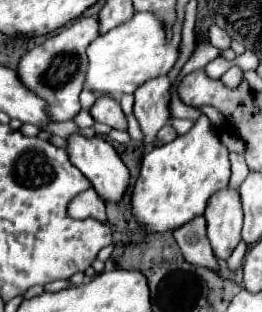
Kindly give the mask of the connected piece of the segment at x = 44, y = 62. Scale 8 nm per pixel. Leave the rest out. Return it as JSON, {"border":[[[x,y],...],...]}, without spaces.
{"border":[[[95,17],[77,19],[69,27],[59,29],[55,35],[51,35],[43,45],[37,45],[35,49],[27,51],[17,67],[17,75],[29,91],[37,93],[47,103],[49,117],[53,121],[69,121],[73,119],[81,105],[79,105],[79,93],[83,89],[85,71],[89,67],[85,49],[93,39],[99,35],[99,21]]]}

